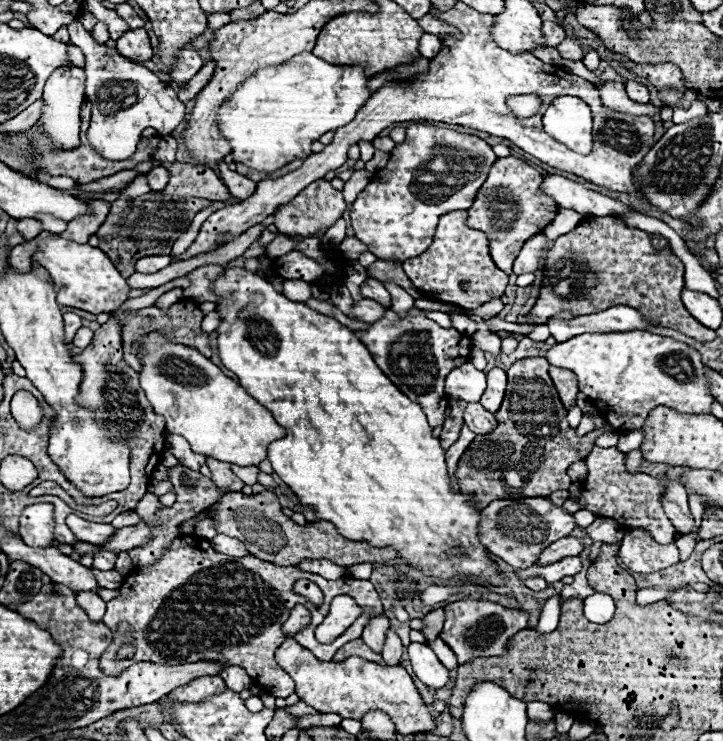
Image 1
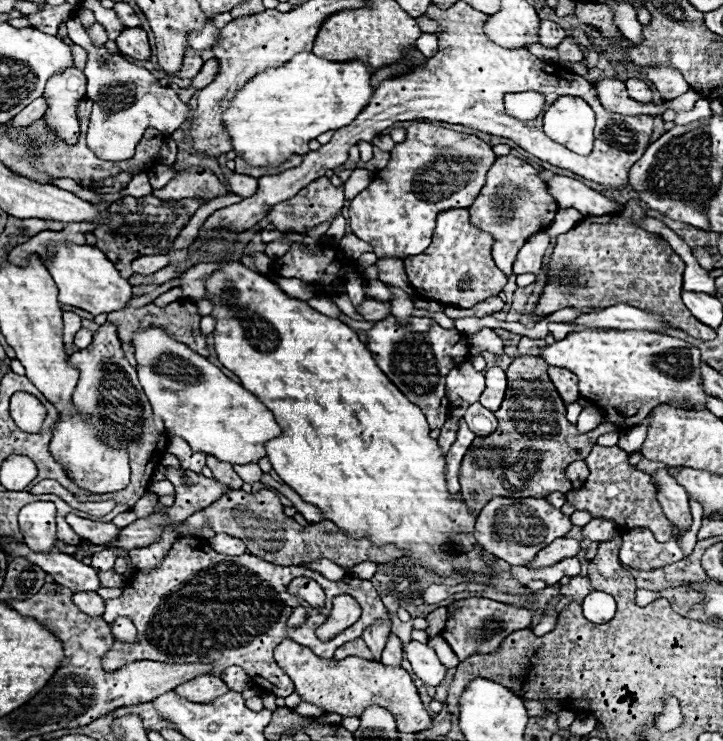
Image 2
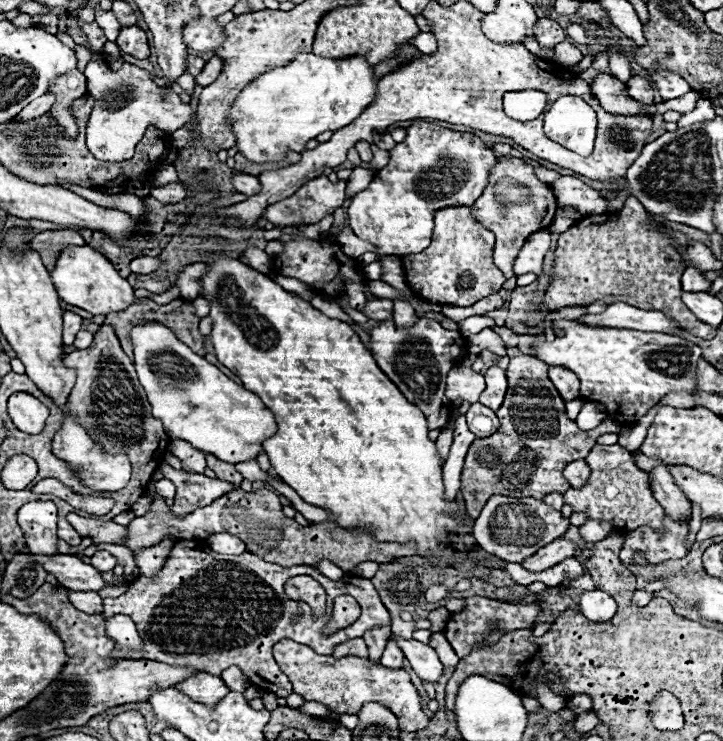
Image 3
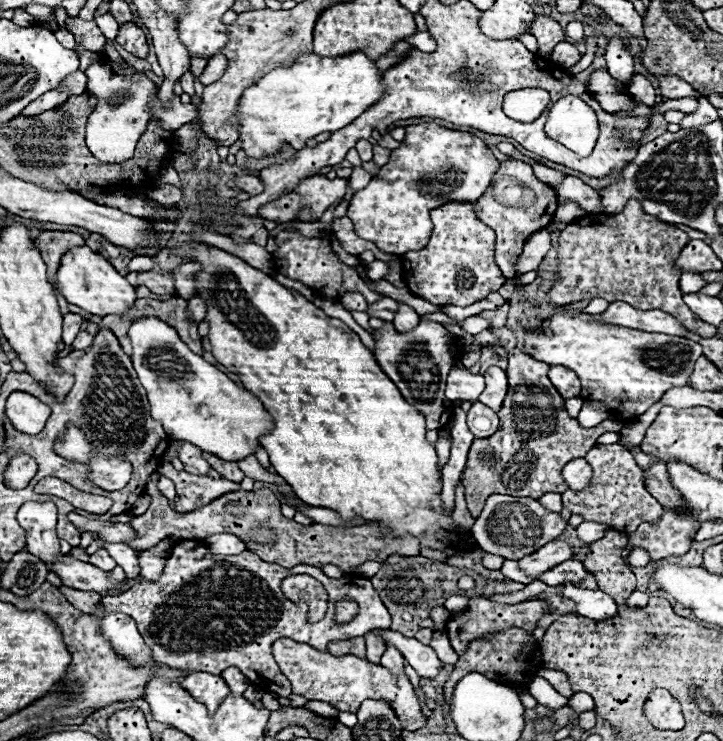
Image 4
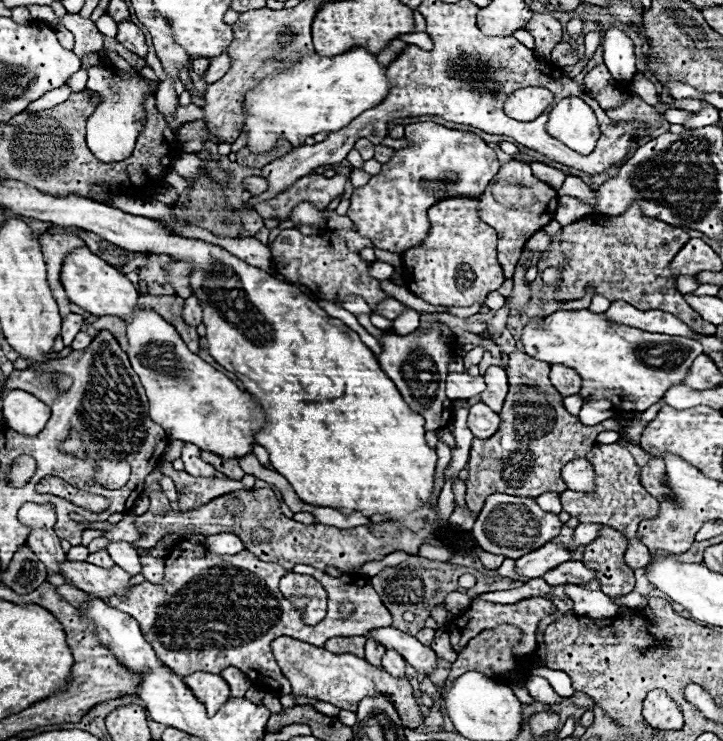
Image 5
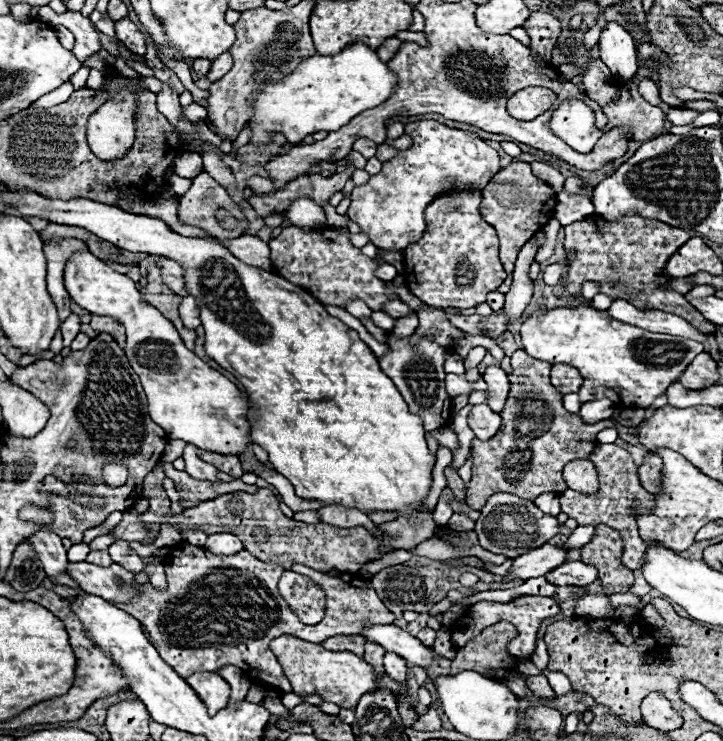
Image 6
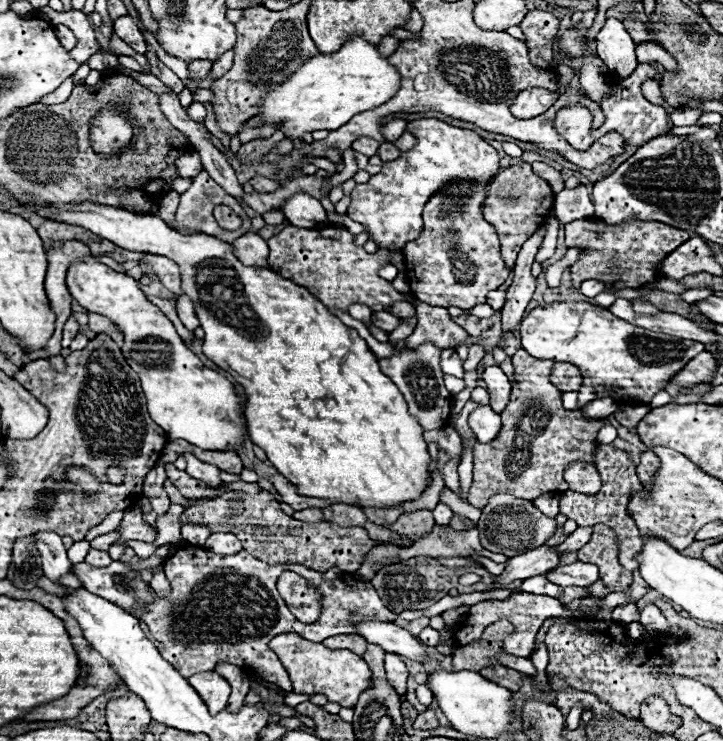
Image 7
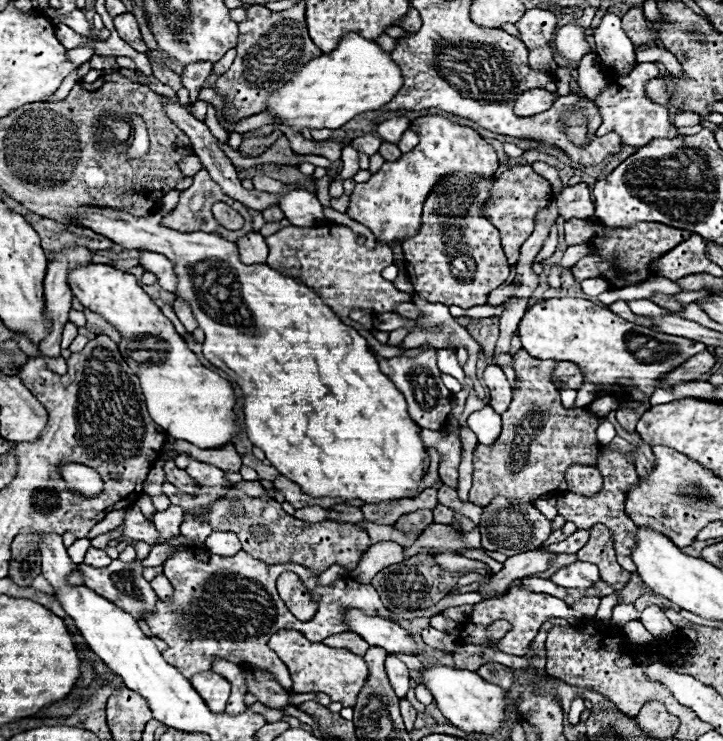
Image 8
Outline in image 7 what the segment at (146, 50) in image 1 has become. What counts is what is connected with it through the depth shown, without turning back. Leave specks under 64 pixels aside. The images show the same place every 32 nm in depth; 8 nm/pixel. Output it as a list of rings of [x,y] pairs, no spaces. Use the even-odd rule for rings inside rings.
[[[122,16],[122,18],[114,20],[114,30],[116,30],[118,38],[122,38],[134,52],[138,52],[138,54],[146,52],[144,36],[142,36],[140,28],[134,24],[134,20],[130,16]]]

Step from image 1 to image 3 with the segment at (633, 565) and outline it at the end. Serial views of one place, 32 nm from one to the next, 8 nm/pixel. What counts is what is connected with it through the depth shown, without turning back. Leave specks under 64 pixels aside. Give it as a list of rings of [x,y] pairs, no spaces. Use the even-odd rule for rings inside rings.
[[[668,516],[664,518],[664,538],[660,540],[658,534],[648,528],[648,526],[640,526],[632,532],[628,532],[624,536],[624,548],[620,550],[620,560],[624,564],[634,564],[634,554],[642,552],[646,556],[646,564],[660,564],[666,560],[678,560],[686,556],[686,548],[684,548],[684,538],[690,530],[688,524],[678,524],[674,520],[670,520]]]

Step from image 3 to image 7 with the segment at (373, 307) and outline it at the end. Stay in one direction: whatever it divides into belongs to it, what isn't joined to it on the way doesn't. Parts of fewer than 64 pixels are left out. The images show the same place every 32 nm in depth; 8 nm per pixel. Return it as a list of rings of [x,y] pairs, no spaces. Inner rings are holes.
[[[394,302],[388,312],[392,316],[398,316],[398,318],[410,318],[410,316],[416,316],[416,310],[408,304],[408,302]]]

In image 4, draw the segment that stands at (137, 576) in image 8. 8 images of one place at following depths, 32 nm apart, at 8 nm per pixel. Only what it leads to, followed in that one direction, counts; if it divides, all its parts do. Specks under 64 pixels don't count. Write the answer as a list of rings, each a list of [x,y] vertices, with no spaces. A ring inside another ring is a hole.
[[[70,556],[56,558],[56,562],[46,564],[50,572],[54,572],[64,586],[70,586],[74,590],[84,590],[84,592],[106,592],[114,588],[122,588],[126,584],[126,574],[120,566],[116,566],[112,572],[104,572],[88,562],[80,562]]]

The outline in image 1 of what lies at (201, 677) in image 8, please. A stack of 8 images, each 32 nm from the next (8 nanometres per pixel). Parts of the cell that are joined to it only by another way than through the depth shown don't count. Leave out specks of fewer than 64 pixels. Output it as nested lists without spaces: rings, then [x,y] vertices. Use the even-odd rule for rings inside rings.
[[[202,676],[184,686],[178,686],[170,694],[176,702],[200,702],[204,698],[210,698],[212,694],[222,694],[224,690],[226,686],[220,676]]]

